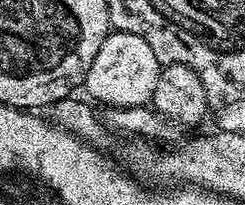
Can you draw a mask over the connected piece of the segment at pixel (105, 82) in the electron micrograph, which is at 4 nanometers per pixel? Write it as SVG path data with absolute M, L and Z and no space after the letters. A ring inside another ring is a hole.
M108 32L106 39L101 43L101 51L97 51L97 59L93 59L93 67L89 67L87 72L85 90L87 89L88 95L86 96L92 102L100 101L103 107L112 109L138 105L150 106L153 87L157 87L160 68L157 55L153 55L149 43L145 43L141 35Z

